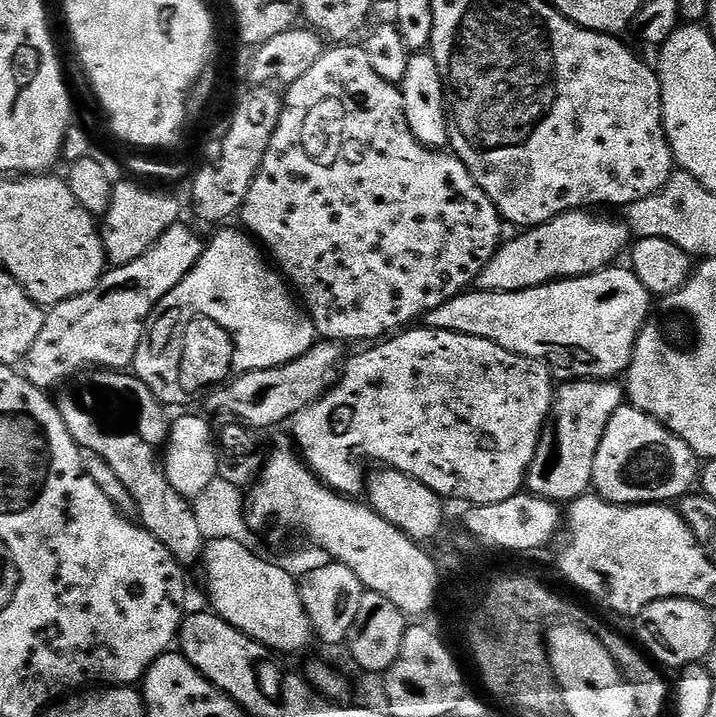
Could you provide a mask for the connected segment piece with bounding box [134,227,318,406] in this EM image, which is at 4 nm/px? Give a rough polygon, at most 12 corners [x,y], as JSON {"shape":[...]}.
{"shape":[[247,231],[158,302],[134,374],[161,405],[282,366],[314,322]]}

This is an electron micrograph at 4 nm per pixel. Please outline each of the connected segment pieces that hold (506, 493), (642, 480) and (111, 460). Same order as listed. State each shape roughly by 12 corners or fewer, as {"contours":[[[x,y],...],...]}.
{"contours":[[[409,327],[290,421],[347,498],[381,460],[475,506],[521,495],[547,364]],[[620,408],[594,458],[611,504],[676,502],[698,457],[642,410]],[[78,401],[58,407],[76,445],[138,502],[140,527],[182,566],[206,547],[191,503],[139,432],[107,432]]]}

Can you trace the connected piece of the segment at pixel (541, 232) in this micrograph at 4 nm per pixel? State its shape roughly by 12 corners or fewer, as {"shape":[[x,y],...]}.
{"shape":[[564,212],[505,241],[479,292],[517,292],[609,267],[623,221]]}

